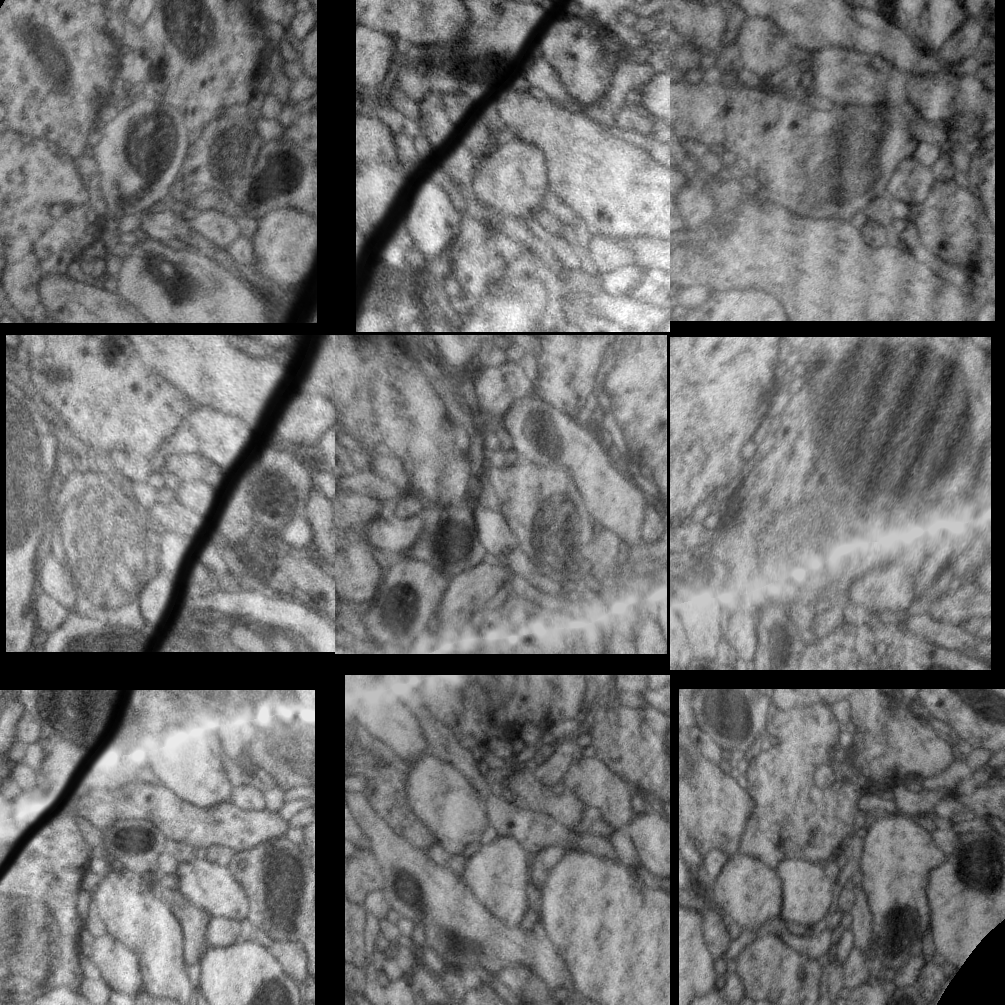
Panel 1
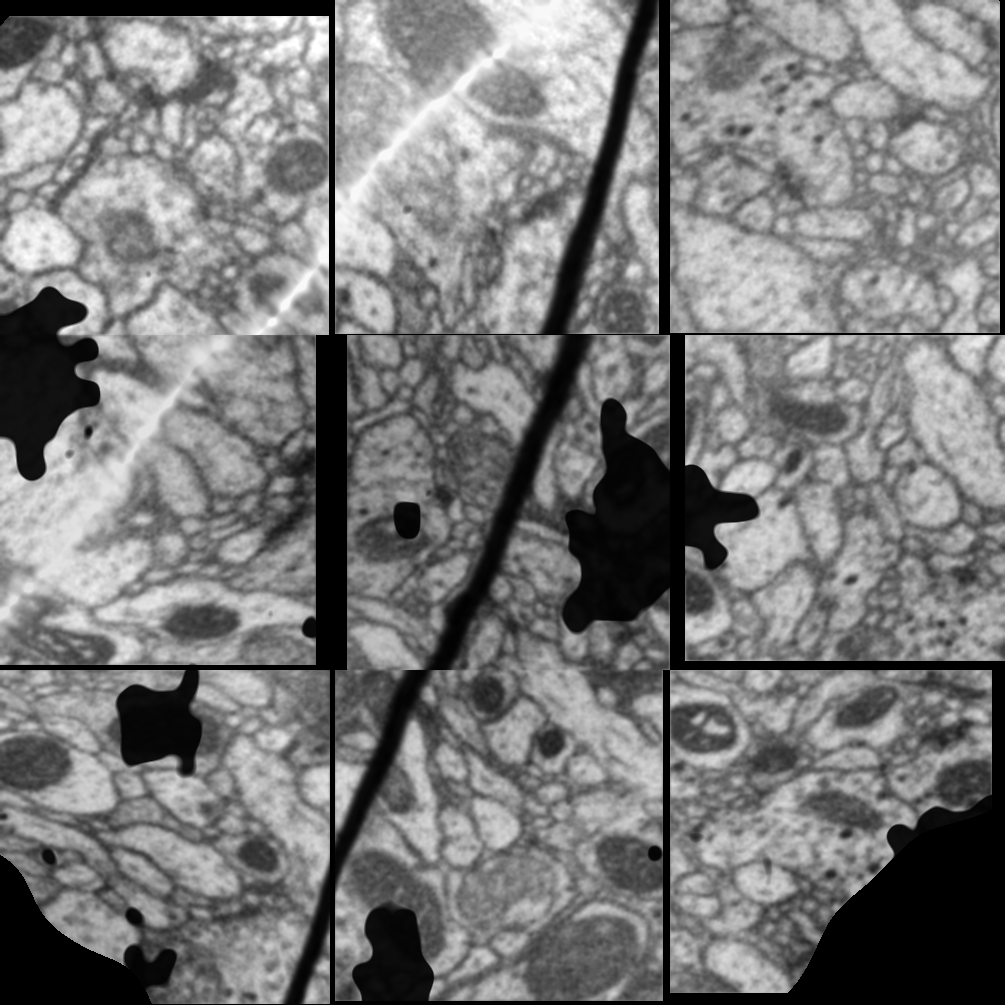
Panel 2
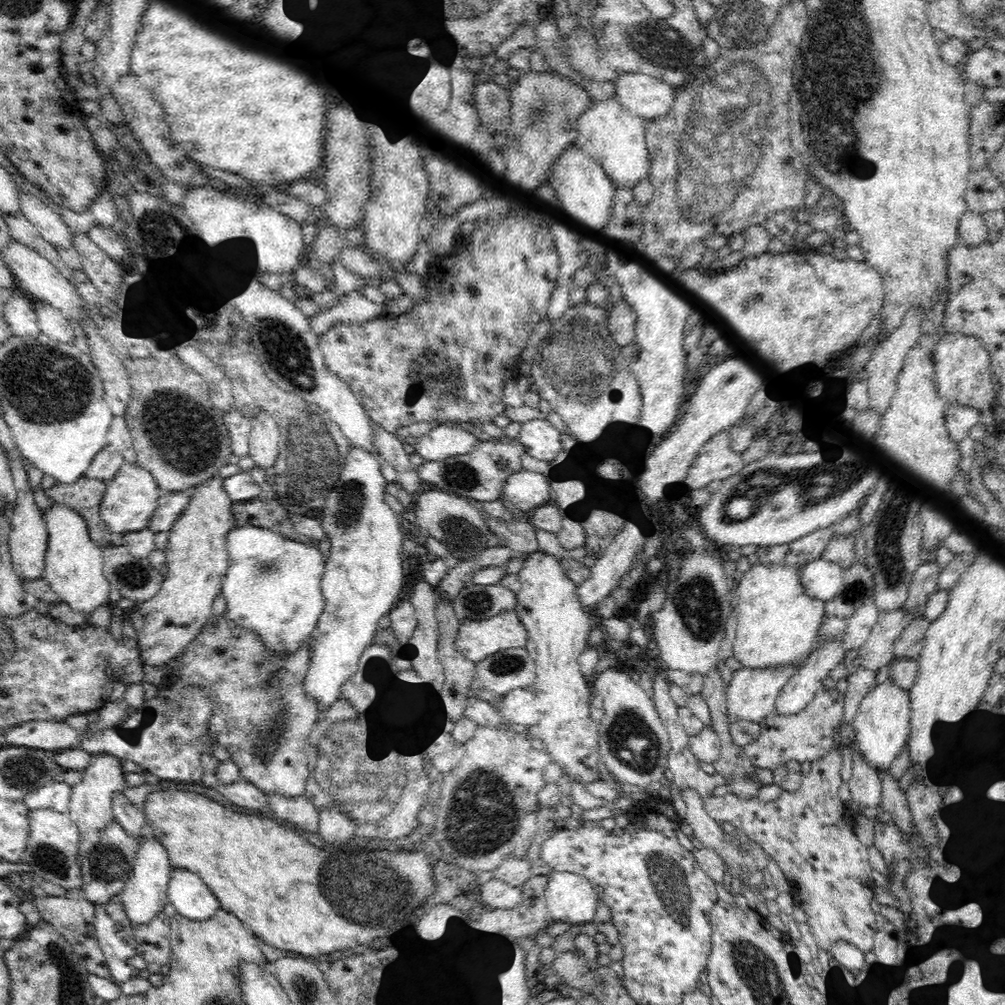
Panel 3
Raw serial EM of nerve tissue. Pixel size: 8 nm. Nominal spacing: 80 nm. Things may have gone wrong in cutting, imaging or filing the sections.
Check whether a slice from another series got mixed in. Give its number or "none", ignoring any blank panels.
none

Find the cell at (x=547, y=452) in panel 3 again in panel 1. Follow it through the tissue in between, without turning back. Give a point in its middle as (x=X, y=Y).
(x=495, y=534)

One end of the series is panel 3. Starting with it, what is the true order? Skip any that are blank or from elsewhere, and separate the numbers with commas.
3, 2, 1

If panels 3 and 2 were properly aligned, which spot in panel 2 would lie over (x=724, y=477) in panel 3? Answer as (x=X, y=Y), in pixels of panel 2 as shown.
(x=591, y=474)

